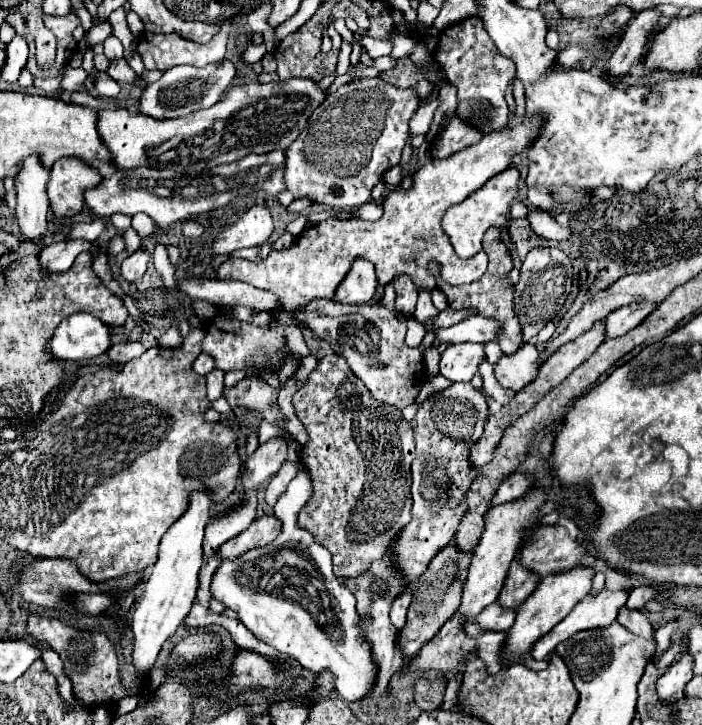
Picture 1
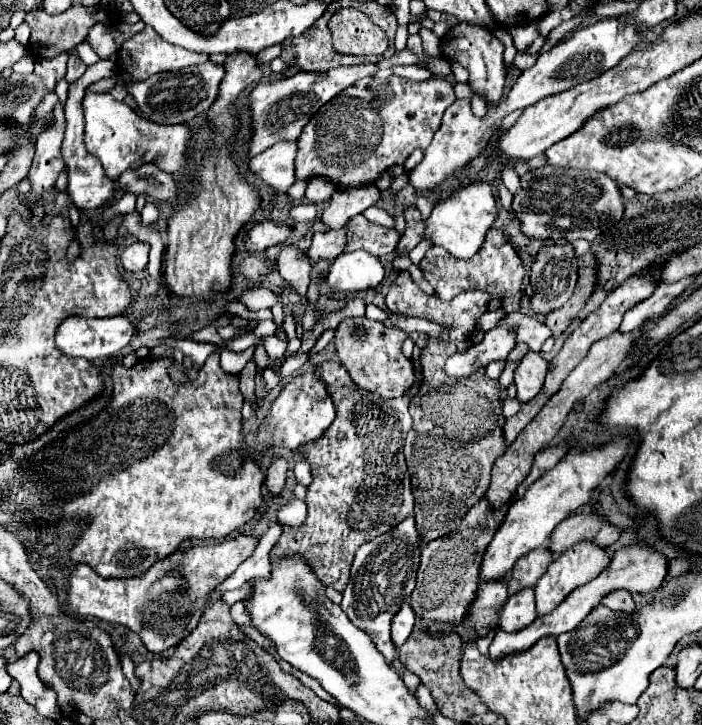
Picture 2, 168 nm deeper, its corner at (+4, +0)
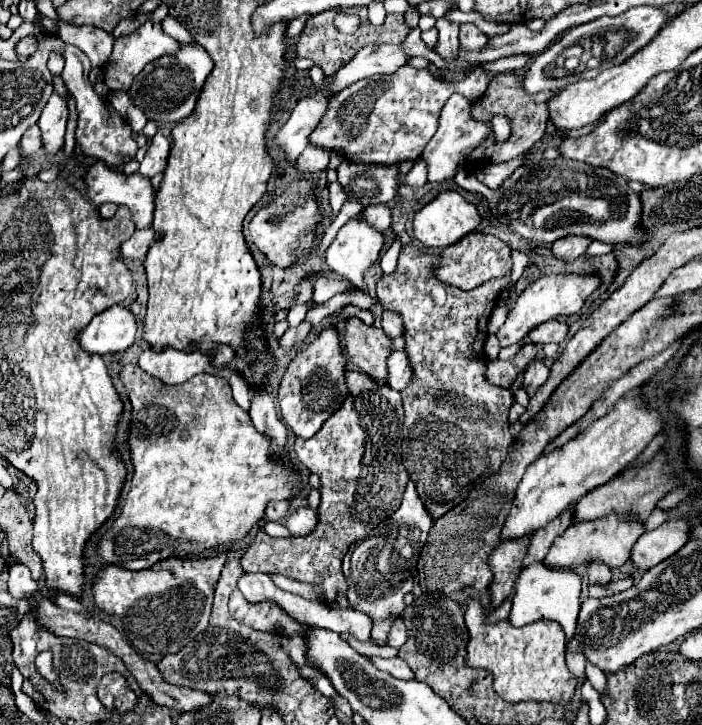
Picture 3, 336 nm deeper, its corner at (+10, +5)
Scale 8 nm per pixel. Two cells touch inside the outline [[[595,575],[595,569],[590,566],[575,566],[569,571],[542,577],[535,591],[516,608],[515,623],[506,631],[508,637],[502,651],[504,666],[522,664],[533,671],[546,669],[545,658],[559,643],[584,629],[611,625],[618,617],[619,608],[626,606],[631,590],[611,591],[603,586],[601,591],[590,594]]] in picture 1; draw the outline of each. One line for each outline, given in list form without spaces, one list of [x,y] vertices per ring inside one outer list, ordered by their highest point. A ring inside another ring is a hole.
[[[575,566],[562,573],[554,573],[542,577],[539,586],[527,597],[526,601],[516,608],[516,619],[514,625],[507,630],[507,641],[502,651],[504,666],[510,664],[522,664],[533,671],[546,669],[548,663],[545,660],[535,661],[531,658],[530,651],[536,639],[546,635],[557,623],[563,621],[571,609],[579,603],[583,597],[590,594],[593,580],[596,575],[595,569],[590,566]]]
[[[603,586],[601,591],[587,594],[579,603],[576,603],[575,607],[571,609],[563,621],[557,623],[546,635],[542,635],[539,639],[536,639],[535,644],[532,644],[531,647],[531,658],[535,659],[535,661],[545,660],[549,653],[554,652],[555,647],[558,647],[559,643],[566,641],[574,633],[584,631],[584,629],[608,627],[608,625],[611,625],[617,619],[619,608],[626,606],[630,593],[631,590],[629,591],[629,589],[611,591]]]

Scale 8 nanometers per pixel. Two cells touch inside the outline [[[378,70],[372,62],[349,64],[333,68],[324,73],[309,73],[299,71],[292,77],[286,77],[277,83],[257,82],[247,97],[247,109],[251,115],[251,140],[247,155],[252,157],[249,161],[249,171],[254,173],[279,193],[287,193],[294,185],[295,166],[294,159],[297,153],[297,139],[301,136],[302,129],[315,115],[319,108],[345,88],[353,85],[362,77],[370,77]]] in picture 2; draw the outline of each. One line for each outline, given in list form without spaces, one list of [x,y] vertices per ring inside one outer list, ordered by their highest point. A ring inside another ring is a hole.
[[[372,62],[361,64],[349,64],[333,68],[324,73],[309,73],[299,71],[292,77],[286,77],[277,83],[257,82],[247,97],[247,109],[251,115],[251,140],[247,155],[253,157],[259,152],[269,149],[275,143],[282,141],[297,141],[301,136],[302,129],[315,115],[319,108],[335,96],[339,95],[345,88],[353,85],[362,77],[370,77],[378,70]]]
[[[296,141],[275,143],[269,149],[252,157],[248,164],[249,171],[275,191],[287,193],[296,180],[294,173],[296,153]]]

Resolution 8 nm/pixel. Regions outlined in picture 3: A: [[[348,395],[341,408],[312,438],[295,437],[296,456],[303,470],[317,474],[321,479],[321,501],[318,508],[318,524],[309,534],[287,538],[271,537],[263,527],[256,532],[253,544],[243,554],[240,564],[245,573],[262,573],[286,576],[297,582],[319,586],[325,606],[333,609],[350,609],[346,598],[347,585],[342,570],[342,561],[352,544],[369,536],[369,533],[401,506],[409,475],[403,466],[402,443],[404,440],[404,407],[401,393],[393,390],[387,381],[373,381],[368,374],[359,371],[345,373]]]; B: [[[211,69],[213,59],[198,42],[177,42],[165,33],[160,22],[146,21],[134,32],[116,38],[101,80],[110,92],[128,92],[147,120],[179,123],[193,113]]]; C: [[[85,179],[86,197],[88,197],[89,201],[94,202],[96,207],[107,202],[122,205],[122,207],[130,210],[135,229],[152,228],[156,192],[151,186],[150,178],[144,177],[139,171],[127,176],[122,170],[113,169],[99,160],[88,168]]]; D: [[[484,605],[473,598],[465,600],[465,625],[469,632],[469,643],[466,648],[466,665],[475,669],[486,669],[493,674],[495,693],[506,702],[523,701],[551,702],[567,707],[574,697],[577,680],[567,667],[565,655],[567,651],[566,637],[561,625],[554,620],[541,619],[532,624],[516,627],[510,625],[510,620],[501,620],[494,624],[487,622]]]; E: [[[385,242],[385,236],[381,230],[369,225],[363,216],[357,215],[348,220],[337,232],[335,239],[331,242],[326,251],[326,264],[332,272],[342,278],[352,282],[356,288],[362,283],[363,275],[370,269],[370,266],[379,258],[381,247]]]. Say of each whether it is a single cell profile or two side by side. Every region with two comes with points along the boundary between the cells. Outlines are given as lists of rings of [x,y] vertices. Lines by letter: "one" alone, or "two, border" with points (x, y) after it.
A: one
B: two, border (180, 43), (174, 52), (161, 55), (151, 61), (132, 80), (128, 91)
C: one
D: one
E: one

